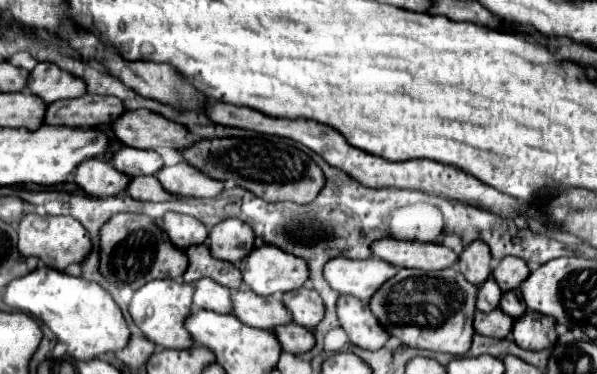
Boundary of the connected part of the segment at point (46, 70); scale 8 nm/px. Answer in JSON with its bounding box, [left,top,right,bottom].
[26,62,86,104]

